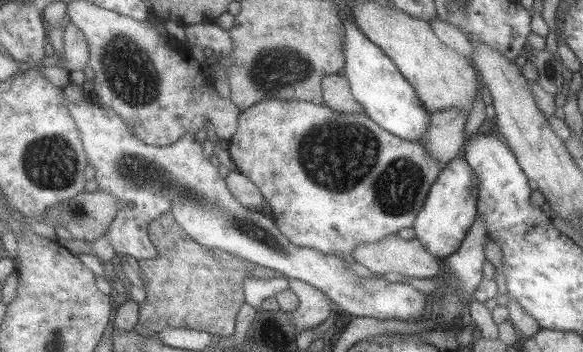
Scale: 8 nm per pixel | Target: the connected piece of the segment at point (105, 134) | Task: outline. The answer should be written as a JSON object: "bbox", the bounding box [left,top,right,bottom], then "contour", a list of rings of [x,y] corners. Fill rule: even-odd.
{"bbox":[63,94,428,321],"contour":[[[90,94],[89,99],[78,104],[63,99],[76,122],[80,122],[98,190],[119,198],[117,219],[104,235],[116,254],[126,254],[137,261],[158,258],[158,249],[151,242],[148,228],[156,219],[173,213],[183,230],[204,247],[220,249],[251,264],[281,273],[287,279],[307,282],[320,290],[333,307],[352,317],[402,321],[427,318],[428,298],[412,286],[389,283],[380,276],[354,276],[346,270],[344,260],[295,246],[278,231],[272,218],[238,202],[227,189],[226,180],[219,175],[217,167],[206,156],[200,134],[188,133],[171,145],[156,146],[144,142],[130,127],[126,128],[124,120],[97,94]]]}

